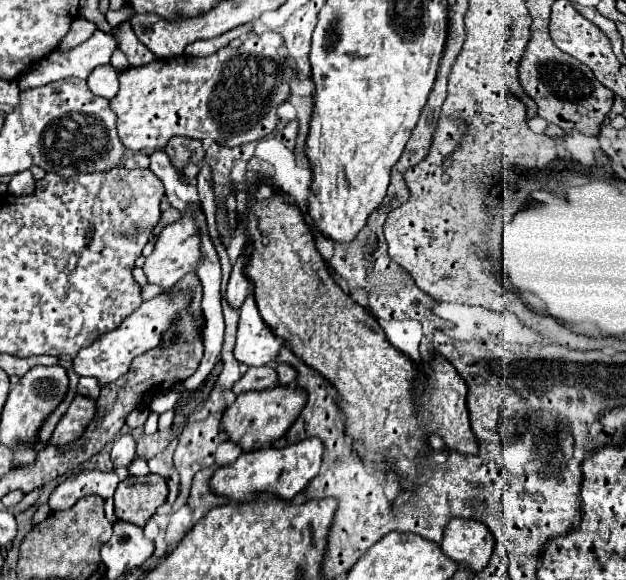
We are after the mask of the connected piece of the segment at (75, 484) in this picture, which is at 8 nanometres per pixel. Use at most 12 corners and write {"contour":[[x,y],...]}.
{"contour":[[81,471],[57,485],[53,511],[69,509],[85,495],[113,497],[113,471]]}

